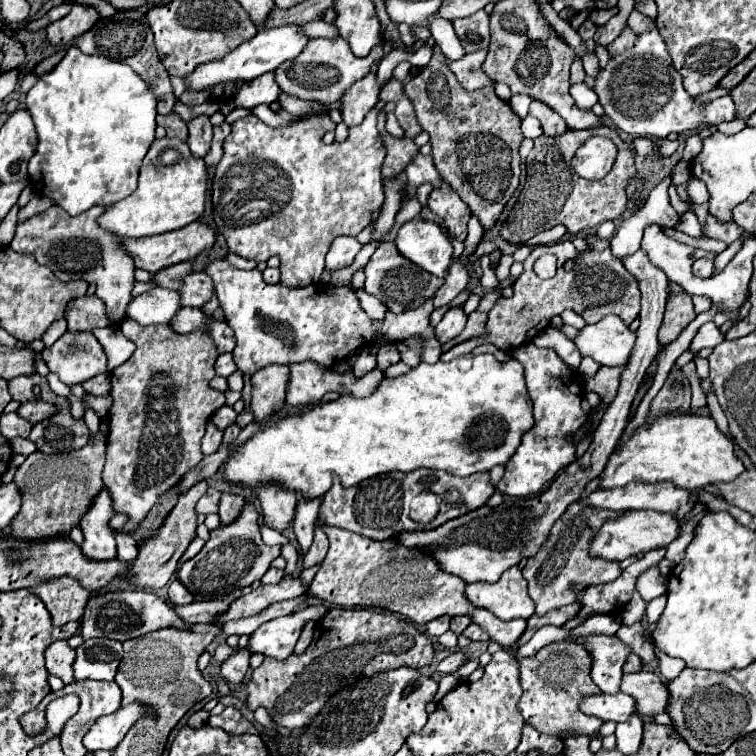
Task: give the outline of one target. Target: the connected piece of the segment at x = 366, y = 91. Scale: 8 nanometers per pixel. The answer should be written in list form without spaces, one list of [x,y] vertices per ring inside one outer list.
[[[374,64],[372,74],[364,76],[364,80],[358,80],[356,84],[352,84],[352,88],[348,88],[348,94],[344,94],[340,98],[340,114],[348,126],[361,124],[366,114],[378,102],[380,88],[386,82],[380,84],[376,80],[376,70],[378,70],[378,64]]]

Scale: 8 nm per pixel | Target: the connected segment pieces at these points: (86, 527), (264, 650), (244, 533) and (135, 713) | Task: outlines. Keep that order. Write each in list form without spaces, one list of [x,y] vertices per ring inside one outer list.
[[[104,488],[100,496],[96,496],[92,508],[86,512],[86,516],[80,522],[82,534],[84,534],[84,544],[82,544],[84,556],[92,560],[116,558],[116,540],[114,540],[114,532],[108,526],[108,520],[112,516],[114,516],[112,498]]]
[[[308,606],[288,616],[264,622],[248,640],[250,654],[264,654],[276,660],[284,660],[294,652],[298,636],[308,622],[316,622],[326,616],[326,606]]]
[[[248,502],[238,516],[236,522],[222,526],[210,532],[210,540],[206,546],[188,562],[184,562],[178,570],[178,580],[200,598],[218,598],[228,596],[234,590],[250,586],[254,580],[260,580],[270,568],[272,560],[280,556],[280,546],[266,546],[258,528],[258,510],[252,502]]]
[[[140,702],[126,704],[120,710],[98,718],[90,732],[84,736],[84,746],[88,748],[88,752],[114,750],[128,734],[128,728],[132,728],[136,720],[146,716],[156,716],[154,706],[146,706]]]

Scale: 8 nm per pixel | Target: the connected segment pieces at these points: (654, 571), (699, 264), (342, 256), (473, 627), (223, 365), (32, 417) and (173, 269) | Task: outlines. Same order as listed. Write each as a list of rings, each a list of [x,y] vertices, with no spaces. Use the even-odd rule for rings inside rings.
[[[654,564],[652,568],[648,568],[646,572],[642,572],[638,576],[636,590],[638,590],[638,594],[642,596],[644,602],[650,602],[652,598],[666,594],[666,584],[668,584],[668,580],[660,574],[658,564]]]
[[[700,258],[700,260],[696,260],[696,262],[694,262],[692,270],[694,270],[694,274],[696,274],[696,276],[702,276],[702,278],[712,276],[712,274],[714,274],[714,262],[712,262],[712,260],[708,260],[708,258]]]
[[[340,236],[332,242],[326,254],[326,270],[340,270],[354,262],[354,256],[360,252],[362,244],[352,236]]]
[[[471,623],[462,635],[468,637],[472,641],[486,641],[490,640],[489,636],[476,624]]]
[[[220,354],[218,360],[216,360],[216,374],[228,378],[232,372],[236,372],[236,364],[232,360],[232,354]]]
[[[26,402],[18,408],[18,414],[22,418],[26,418],[30,424],[38,424],[40,420],[46,420],[48,416],[54,416],[58,412],[56,404],[48,404],[48,402]]]
[[[180,262],[180,264],[174,264],[174,266],[168,266],[164,270],[158,270],[154,276],[152,276],[152,282],[156,286],[162,286],[162,288],[168,288],[168,290],[178,290],[182,286],[182,276],[190,274],[192,272],[192,262]]]

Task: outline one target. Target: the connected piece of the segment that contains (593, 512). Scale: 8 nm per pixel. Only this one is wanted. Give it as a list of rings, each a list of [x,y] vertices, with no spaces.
[[[582,500],[574,502],[568,506],[568,510],[556,520],[556,524],[550,530],[548,540],[542,544],[542,548],[526,562],[522,574],[528,582],[528,594],[536,604],[536,614],[544,616],[546,612],[572,604],[580,592],[572,590],[570,586],[576,584],[578,590],[592,586],[592,584],[604,584],[604,582],[612,582],[620,576],[620,566],[616,562],[608,562],[608,560],[600,560],[600,558],[592,558],[588,554],[590,542],[594,538],[594,532],[604,524],[604,520],[616,516],[616,512],[610,510],[600,510],[600,508],[592,508],[588,504],[584,504]]]

